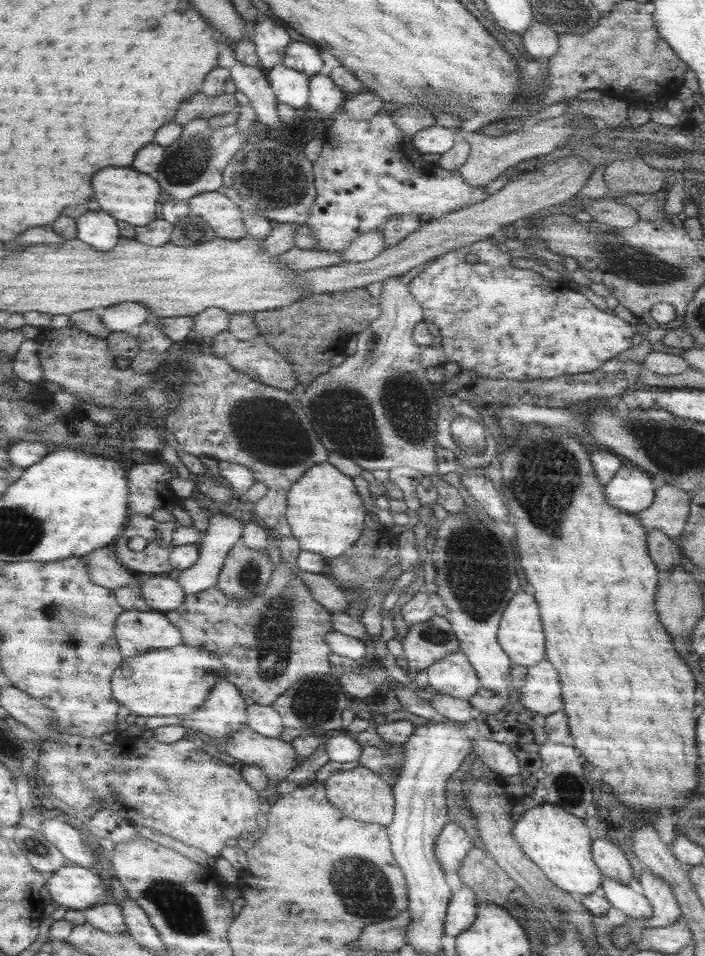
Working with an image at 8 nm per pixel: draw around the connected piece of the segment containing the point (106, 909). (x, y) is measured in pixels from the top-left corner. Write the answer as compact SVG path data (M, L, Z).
M95 904L95 906L87 908L83 914L85 914L85 922L91 924L91 928L95 928L107 936L119 934L119 936L129 938L121 906L117 906L117 904Z

